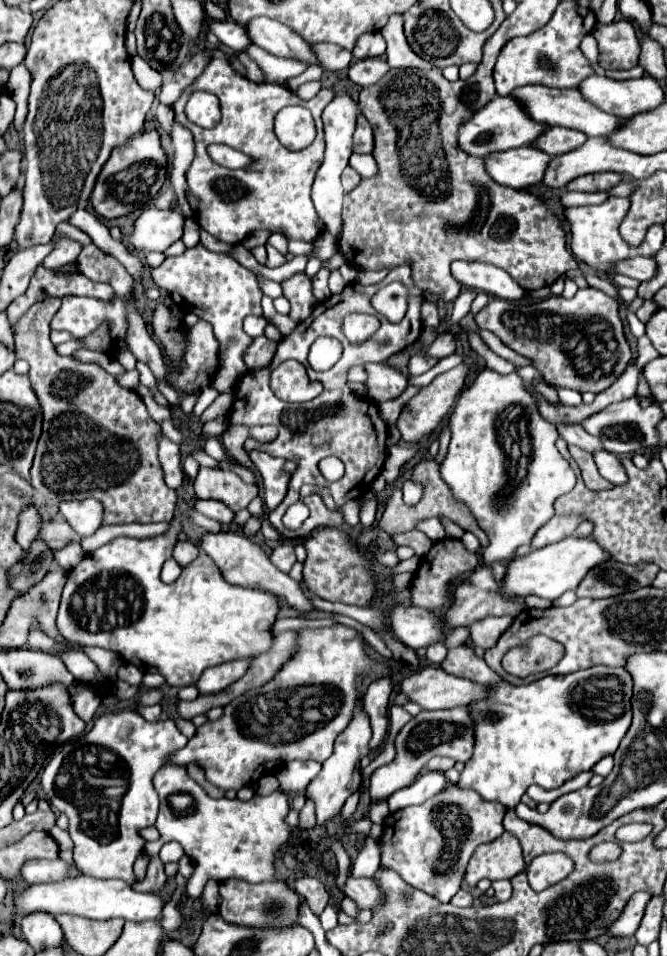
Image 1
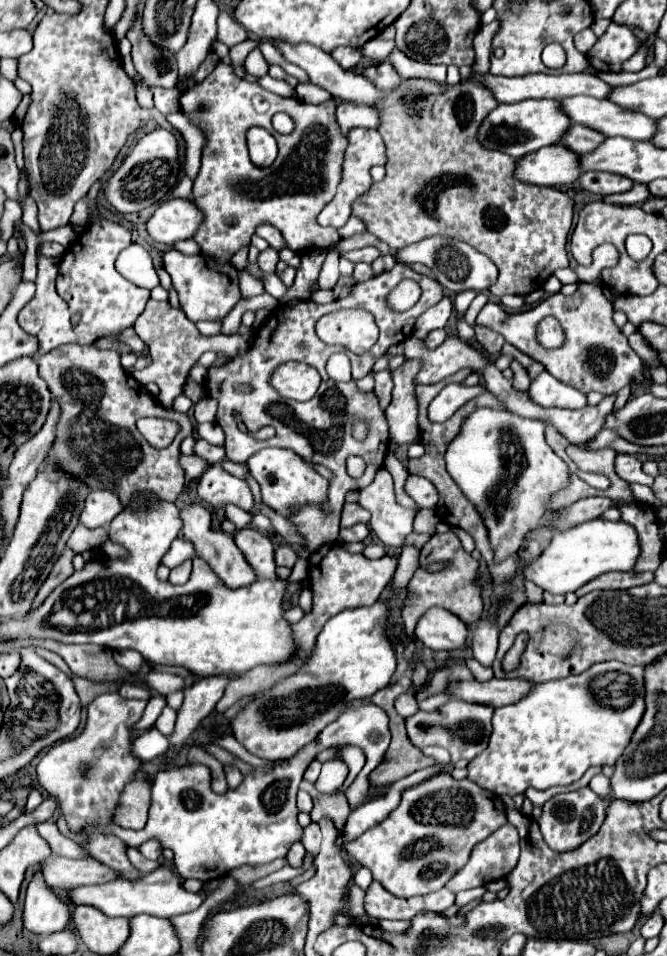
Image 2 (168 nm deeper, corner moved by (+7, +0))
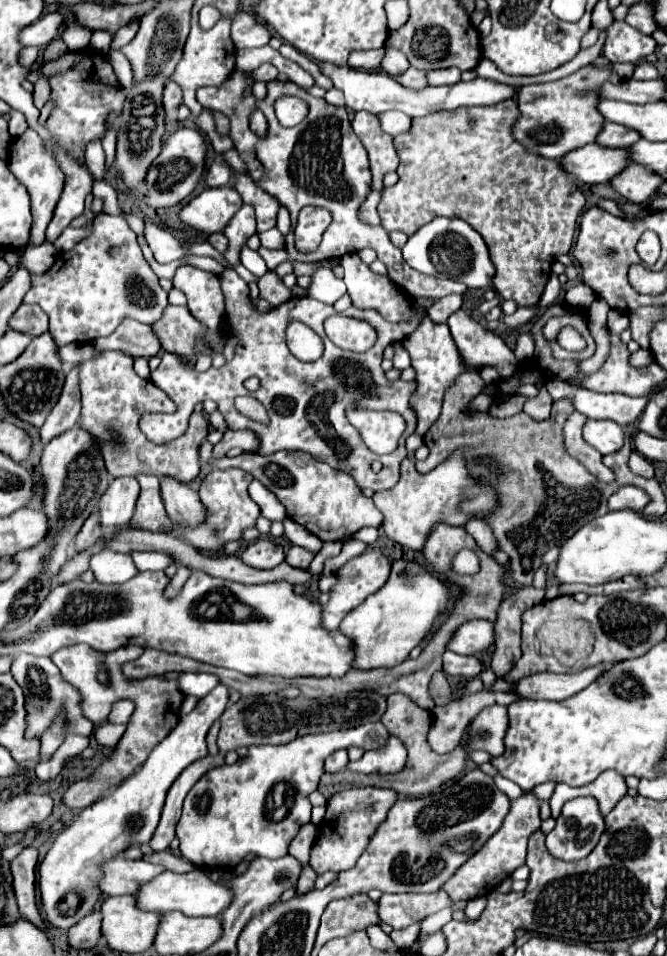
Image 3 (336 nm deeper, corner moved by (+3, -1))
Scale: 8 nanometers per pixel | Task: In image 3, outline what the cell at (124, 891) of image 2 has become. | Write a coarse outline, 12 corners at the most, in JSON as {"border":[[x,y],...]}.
{"border":[[165,871],[139,889],[141,909],[221,915],[229,883]]}

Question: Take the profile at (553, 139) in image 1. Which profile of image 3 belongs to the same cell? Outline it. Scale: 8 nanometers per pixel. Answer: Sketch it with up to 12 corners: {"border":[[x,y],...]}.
{"border":[[607,123],[599,145],[629,147],[641,139],[635,129]]}

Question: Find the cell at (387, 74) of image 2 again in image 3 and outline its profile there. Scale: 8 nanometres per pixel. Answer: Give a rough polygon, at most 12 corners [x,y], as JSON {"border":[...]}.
{"border":[[415,67],[397,77],[401,85],[409,89],[423,89],[427,73]]}

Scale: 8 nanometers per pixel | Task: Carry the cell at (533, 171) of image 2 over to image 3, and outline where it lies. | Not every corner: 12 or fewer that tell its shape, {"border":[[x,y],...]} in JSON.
{"border":[[591,143],[561,163],[581,183],[607,183],[631,151]]}

